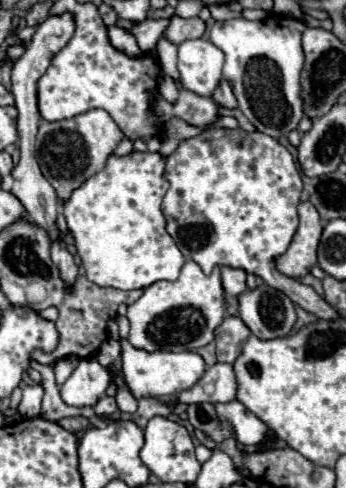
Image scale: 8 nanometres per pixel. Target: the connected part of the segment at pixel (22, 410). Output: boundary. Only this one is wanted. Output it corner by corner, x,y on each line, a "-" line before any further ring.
41,384
25,386
23,388
23,400
19,404
19,414
23,418
37,418
39,410
41,410
41,398
43,398

